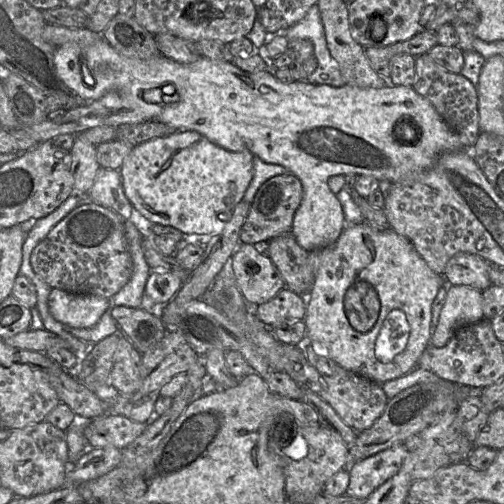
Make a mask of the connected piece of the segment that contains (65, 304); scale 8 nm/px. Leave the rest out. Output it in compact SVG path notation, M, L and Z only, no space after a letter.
M52 288L48 297L49 312L58 322L73 328L91 328L111 308L107 298L74 294Z

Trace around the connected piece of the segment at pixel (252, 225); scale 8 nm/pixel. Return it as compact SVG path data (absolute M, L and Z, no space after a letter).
M292 173L277 175L267 180L258 189L250 205L240 231L240 243L259 247L277 236L291 234L294 214L301 203L302 195L301 181Z

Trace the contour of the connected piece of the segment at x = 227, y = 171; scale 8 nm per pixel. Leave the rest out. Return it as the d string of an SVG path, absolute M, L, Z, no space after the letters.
M176 131L135 145L118 171L139 222L172 226L188 238L206 240L223 230L235 206L243 200L253 177L253 157L249 151L231 152L221 148L196 131Z

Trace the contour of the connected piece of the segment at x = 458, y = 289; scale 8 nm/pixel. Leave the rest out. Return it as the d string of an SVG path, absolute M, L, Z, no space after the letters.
M448 285L447 296L431 344L444 347L456 330L463 325L484 319L482 291L467 286Z

